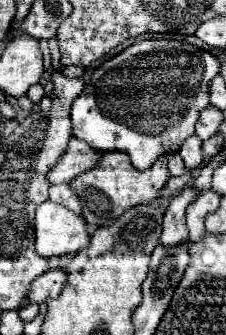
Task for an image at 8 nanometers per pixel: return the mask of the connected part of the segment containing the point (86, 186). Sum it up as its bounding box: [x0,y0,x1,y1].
[70,151,168,225]

